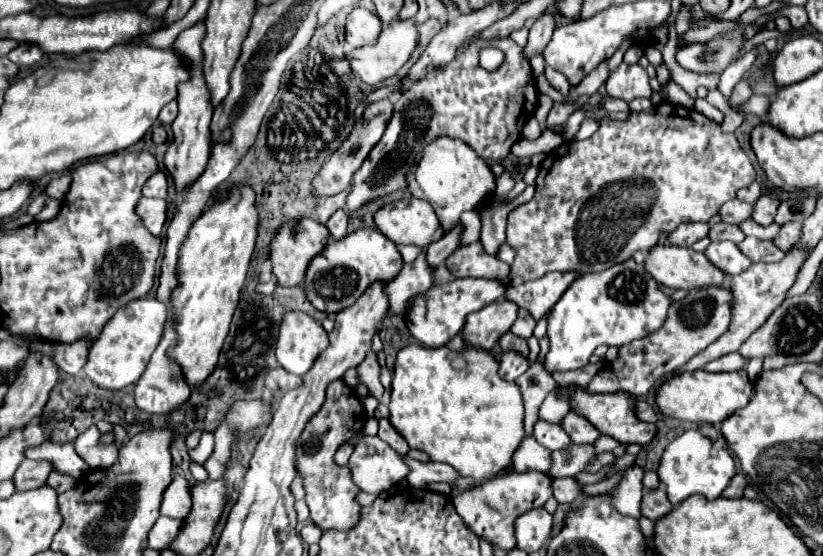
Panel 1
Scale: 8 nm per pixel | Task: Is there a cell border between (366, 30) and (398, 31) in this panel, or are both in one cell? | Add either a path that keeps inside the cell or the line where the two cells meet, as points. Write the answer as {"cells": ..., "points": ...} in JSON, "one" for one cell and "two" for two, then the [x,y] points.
{"cells":"two","points":[[348,49],[354,50],[366,45],[375,45],[383,26]]}

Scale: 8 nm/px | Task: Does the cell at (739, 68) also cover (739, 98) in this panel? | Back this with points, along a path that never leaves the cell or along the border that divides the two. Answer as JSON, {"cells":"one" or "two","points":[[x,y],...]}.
{"cells":"two","points":[[732,105],[731,95],[732,91],[734,90],[734,87],[742,80],[742,77],[749,75]]}

